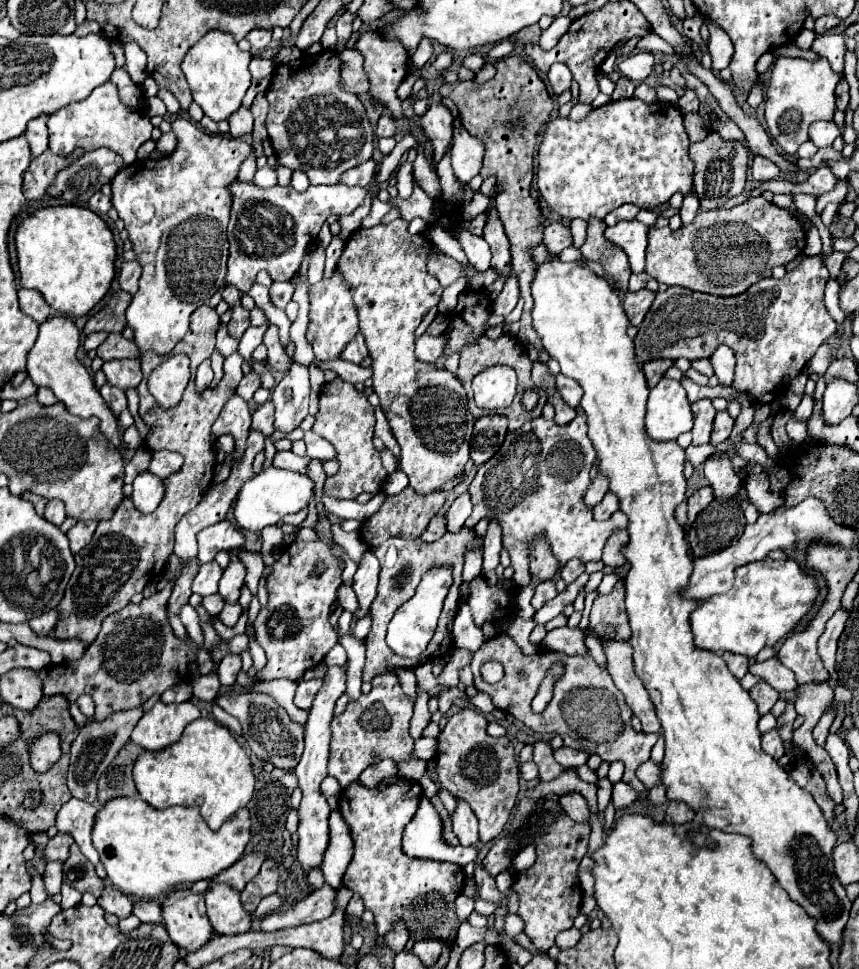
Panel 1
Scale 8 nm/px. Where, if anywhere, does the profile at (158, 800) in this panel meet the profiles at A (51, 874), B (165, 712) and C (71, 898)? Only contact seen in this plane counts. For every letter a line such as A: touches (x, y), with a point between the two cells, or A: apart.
A: apart
B: touches (174, 741)
C: apart

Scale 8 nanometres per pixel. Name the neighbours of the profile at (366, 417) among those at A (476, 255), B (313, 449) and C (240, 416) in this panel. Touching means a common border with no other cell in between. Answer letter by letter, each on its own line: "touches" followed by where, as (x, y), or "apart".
A: apart
B: touches (327, 441)
C: apart

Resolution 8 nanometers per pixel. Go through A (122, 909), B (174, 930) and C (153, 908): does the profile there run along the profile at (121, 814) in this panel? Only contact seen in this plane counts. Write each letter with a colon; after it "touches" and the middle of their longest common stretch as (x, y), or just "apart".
A: touches (120, 890)
B: touches (174, 889)
C: touches (146, 898)

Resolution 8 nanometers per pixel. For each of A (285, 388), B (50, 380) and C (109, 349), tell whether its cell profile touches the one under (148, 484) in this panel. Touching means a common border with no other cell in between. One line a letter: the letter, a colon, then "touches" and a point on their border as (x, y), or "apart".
A: apart
B: apart
C: apart

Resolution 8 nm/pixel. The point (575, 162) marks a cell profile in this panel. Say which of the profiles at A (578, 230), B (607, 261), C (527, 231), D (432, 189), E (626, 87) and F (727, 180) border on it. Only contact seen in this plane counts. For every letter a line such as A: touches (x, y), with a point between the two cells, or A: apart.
A: touches (577, 217)
B: touches (595, 217)
C: touches (538, 146)
D: apart
E: touches (622, 99)
F: touches (693, 166)

